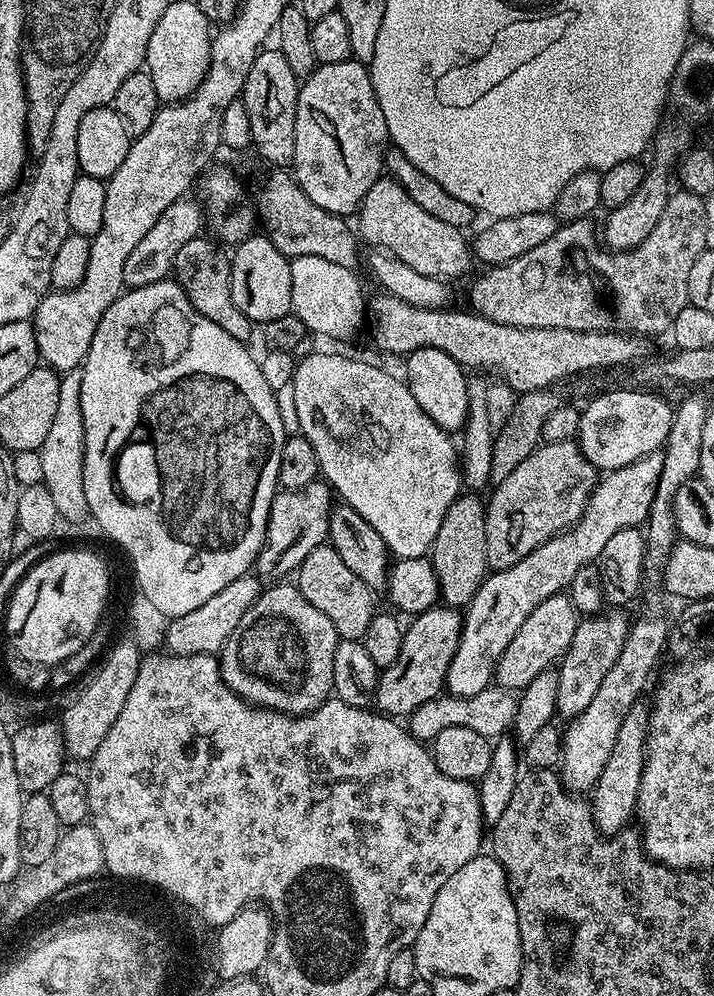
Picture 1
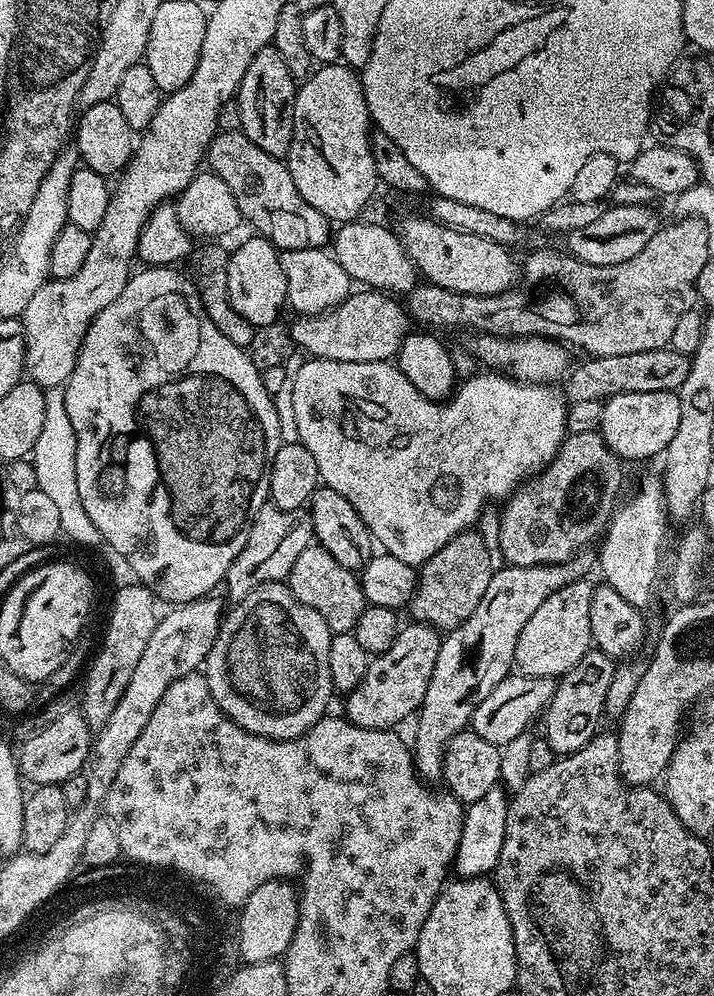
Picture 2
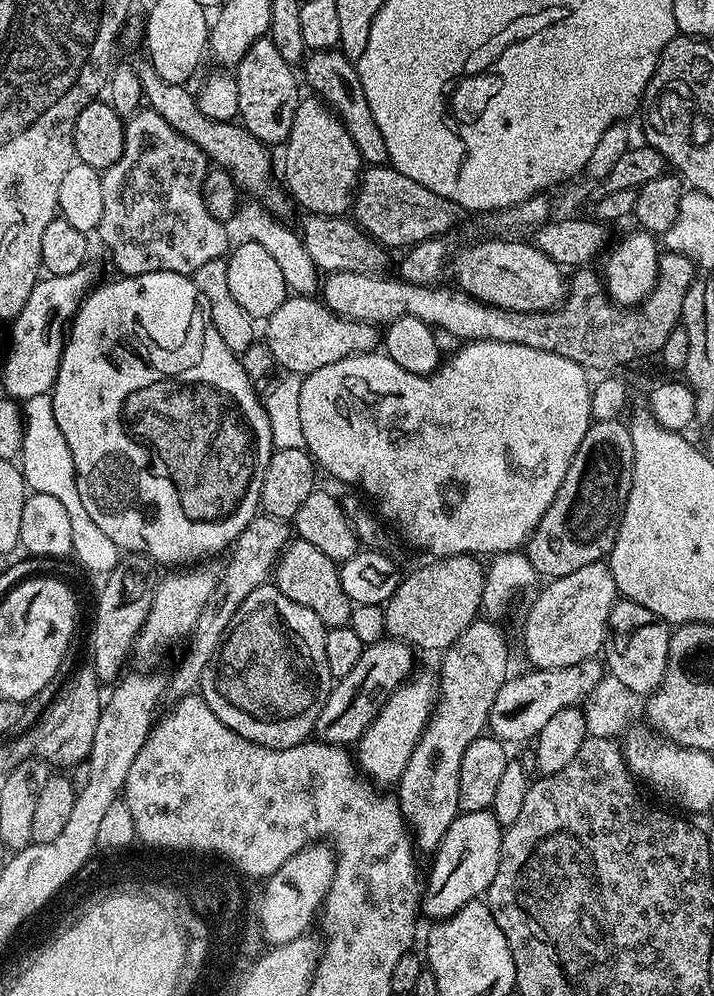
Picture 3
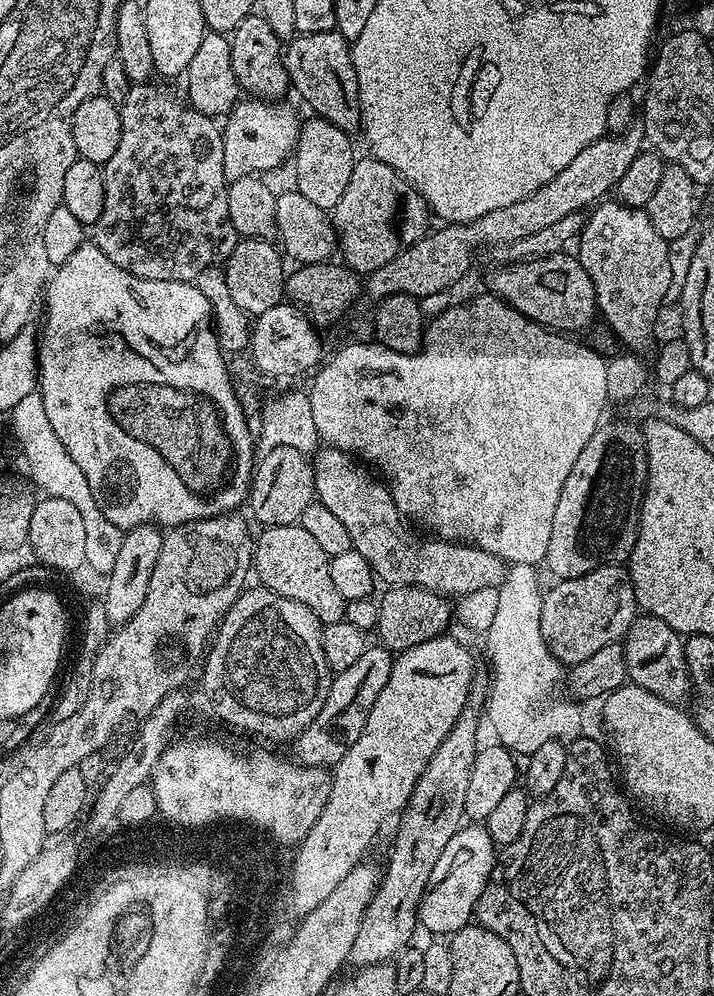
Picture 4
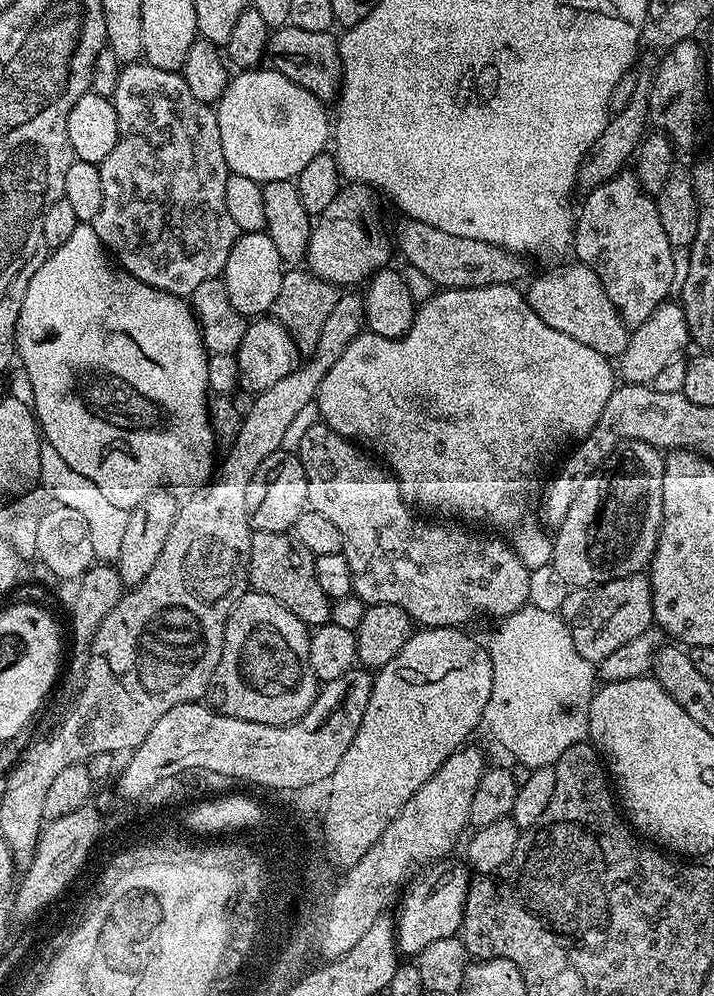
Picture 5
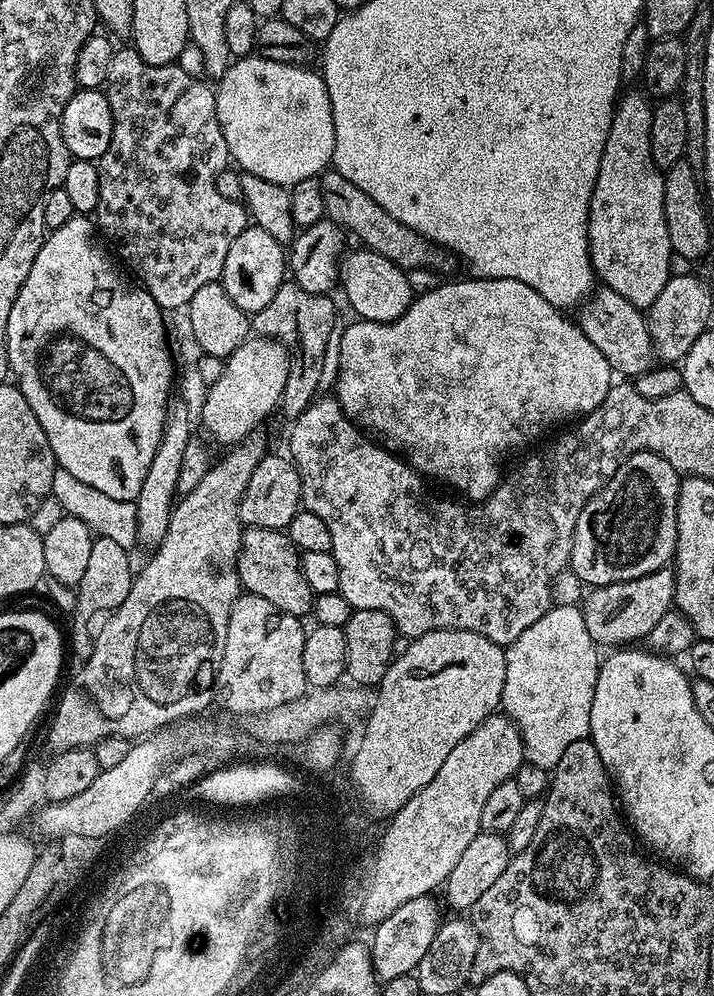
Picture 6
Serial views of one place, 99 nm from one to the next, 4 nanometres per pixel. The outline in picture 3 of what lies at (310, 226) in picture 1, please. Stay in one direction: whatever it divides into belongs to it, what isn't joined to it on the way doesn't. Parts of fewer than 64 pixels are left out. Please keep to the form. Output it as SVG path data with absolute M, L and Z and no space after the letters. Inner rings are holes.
M141 60L135 63L135 70L138 74L138 82L142 82L142 94L144 95L144 104L153 108L174 130L193 140L201 150L207 154L209 161L215 167L230 174L232 183L236 185L241 193L252 192L248 194L260 194L268 188L268 183L272 180L272 156L267 147L261 144L254 134L250 134L239 123L227 120L218 122L206 118L202 110L198 110L196 105L196 96L188 93L189 90L183 84L171 84L166 82L166 78L158 78L158 70L147 60Z

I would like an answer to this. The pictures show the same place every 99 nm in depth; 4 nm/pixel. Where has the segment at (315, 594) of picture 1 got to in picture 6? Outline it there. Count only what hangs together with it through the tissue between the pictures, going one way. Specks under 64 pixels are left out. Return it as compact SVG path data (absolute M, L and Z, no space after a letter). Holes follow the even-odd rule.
M244 528L240 553L236 559L241 589L249 596L266 598L278 610L291 616L307 617L312 610L314 593L303 576L301 553L287 535L278 528Z

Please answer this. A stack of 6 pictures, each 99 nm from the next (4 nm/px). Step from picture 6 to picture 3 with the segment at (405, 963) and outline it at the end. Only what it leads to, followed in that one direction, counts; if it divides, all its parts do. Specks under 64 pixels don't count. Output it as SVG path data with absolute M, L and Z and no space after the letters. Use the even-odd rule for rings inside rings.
M491 809L456 816L433 855L434 862L422 888L421 911L425 917L430 917L430 920L448 919L462 906L487 893L497 874L503 833L503 825L497 822Z

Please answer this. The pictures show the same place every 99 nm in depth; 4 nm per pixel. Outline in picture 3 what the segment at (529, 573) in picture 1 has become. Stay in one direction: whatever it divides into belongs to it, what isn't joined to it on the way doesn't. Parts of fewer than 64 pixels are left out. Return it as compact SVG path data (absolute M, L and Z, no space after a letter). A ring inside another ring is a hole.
M478 618L449 648L444 649L444 661L438 667L436 709L398 781L400 812L421 853L435 853L451 823L461 814L458 770L462 770L462 754L466 754L470 742L485 735L494 698L498 698L498 690L502 690L504 681L510 676L508 640L496 624L499 623Z

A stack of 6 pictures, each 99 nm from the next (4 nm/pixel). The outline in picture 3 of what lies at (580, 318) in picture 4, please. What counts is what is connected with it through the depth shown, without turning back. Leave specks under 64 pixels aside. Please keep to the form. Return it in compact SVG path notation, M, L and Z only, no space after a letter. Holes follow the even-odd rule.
M487 238L481 244L472 244L460 257L455 257L454 268L456 264L456 280L455 283L458 285L459 291L465 292L467 296L472 296L476 300L479 300L482 304L489 304L495 308L505 308L507 312L550 312L553 311L564 303L564 297L568 294L568 284L566 283L565 269L561 265L555 264L550 258L546 258L546 254L542 254L542 250L538 250L535 243L528 242L523 244L525 241L520 238Z

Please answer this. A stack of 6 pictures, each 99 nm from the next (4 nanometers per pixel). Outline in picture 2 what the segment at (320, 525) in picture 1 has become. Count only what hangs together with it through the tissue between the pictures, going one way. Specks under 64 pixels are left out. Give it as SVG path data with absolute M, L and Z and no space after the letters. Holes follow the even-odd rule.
M267 503L258 510L250 526L250 538L246 538L246 546L242 546L238 558L230 562L230 570L226 577L227 599L239 602L249 596L256 588L263 584L275 584L287 581L294 561L302 550L306 550L313 543L312 514L304 508L282 510L274 503Z

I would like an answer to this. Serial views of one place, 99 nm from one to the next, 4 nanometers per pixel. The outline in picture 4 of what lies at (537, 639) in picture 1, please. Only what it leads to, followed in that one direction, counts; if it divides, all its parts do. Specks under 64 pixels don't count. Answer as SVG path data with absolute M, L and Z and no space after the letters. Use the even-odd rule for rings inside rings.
M619 563L603 564L578 578L561 580L553 583L552 589L544 592L542 602L542 638L546 646L558 658L561 664L571 666L586 662L602 646L610 646L628 635L628 628L635 622L638 615L638 605L632 580L628 576L627 567Z

